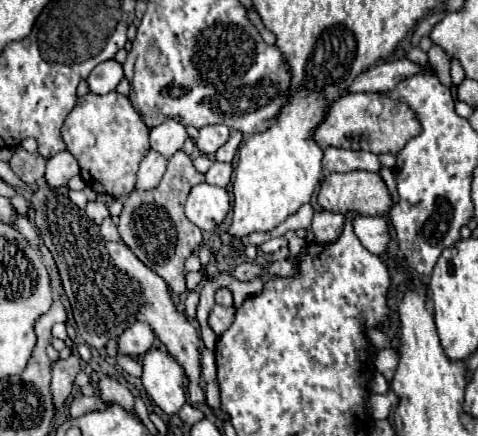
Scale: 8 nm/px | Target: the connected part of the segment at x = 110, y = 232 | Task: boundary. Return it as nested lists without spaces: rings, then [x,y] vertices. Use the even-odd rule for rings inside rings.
[[[106,219],[106,221],[100,225],[100,233],[102,233],[104,239],[108,239],[108,241],[120,241],[120,233],[118,233],[116,225],[112,223],[112,219]]]

